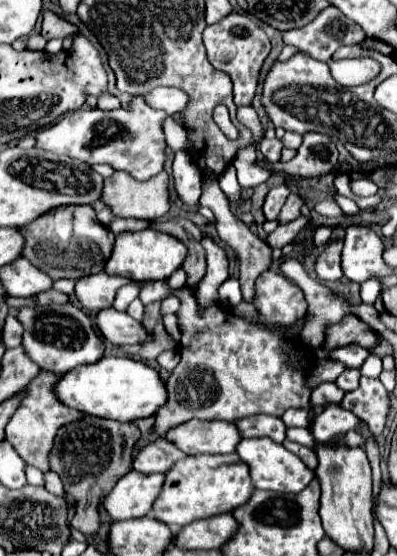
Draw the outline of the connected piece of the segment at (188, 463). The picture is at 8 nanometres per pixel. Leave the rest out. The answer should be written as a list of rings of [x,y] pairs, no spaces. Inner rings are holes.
[[[188,455],[168,469],[162,491],[152,505],[152,515],[166,525],[184,527],[196,519],[206,519],[218,513],[230,513],[248,501],[252,493],[252,481],[248,475],[248,465],[232,455]]]

